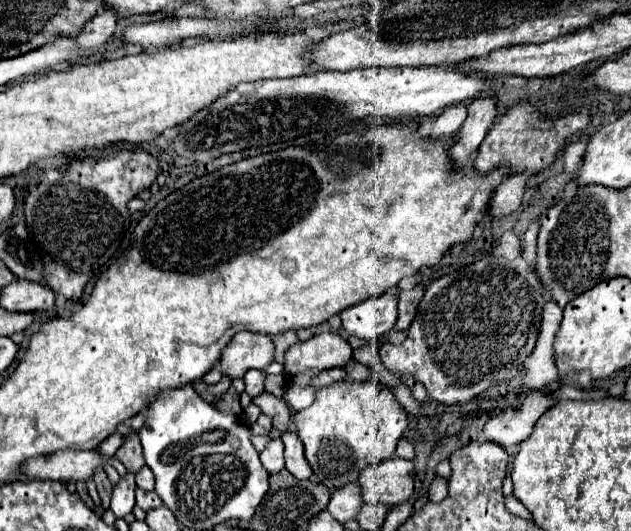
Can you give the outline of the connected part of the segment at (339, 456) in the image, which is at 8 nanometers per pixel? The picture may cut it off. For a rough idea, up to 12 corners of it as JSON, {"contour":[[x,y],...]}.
{"contour":[[336,382],[294,416],[316,480],[342,488],[394,456],[406,410]]}

